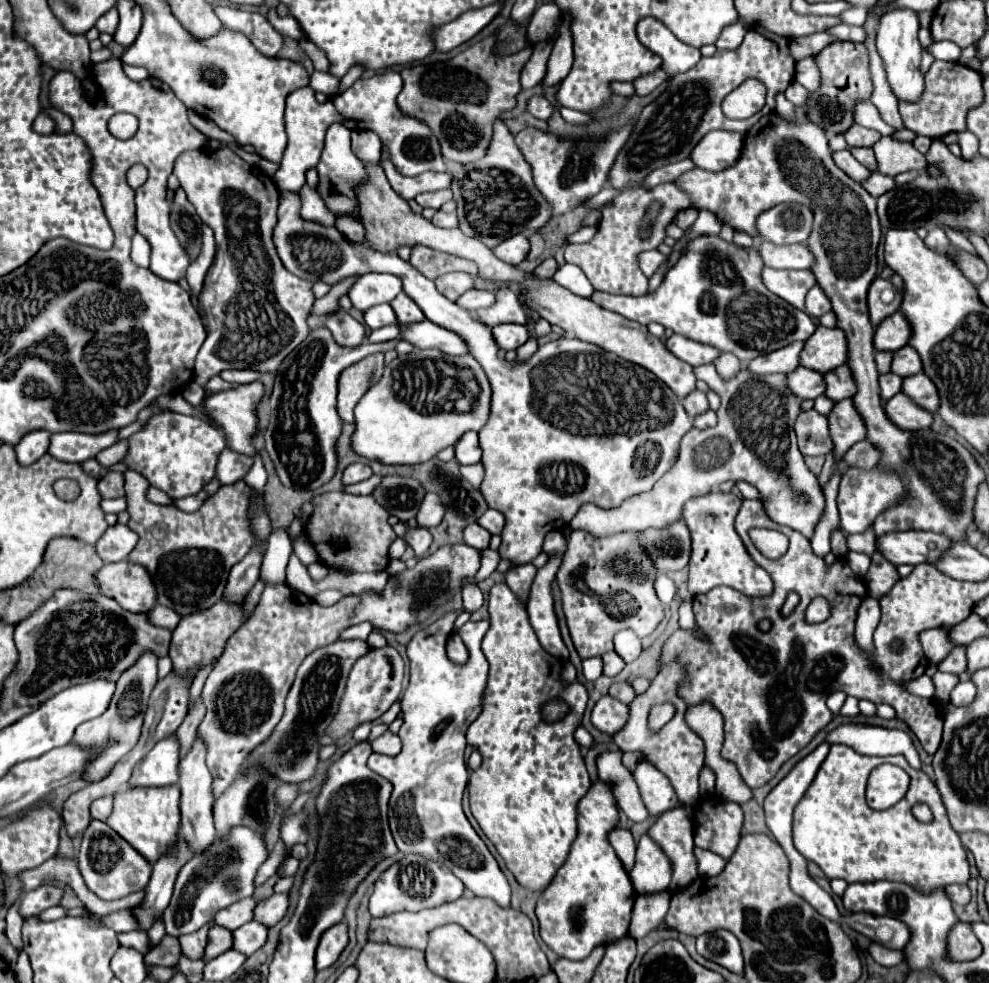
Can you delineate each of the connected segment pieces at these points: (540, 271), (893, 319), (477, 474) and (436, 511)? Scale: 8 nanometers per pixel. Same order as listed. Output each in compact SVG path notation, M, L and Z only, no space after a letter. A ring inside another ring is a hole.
M554 257L545 259L534 271L533 274L539 278L551 278L558 269L558 263Z
M895 312L893 316L885 318L877 330L875 330L875 348L877 350L899 350L907 346L911 338L911 324L903 318L901 312Z
M481 462L475 466L461 466L461 476L465 480L469 480L473 484L473 488L479 488L479 484L483 482L483 474L485 474L485 470L483 470Z
M427 492L425 500L421 502L421 508L417 512L417 522L423 528L433 528L443 520L443 504L439 500L439 496L435 496L433 492Z

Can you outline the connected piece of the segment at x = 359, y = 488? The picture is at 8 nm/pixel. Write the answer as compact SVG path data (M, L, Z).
M371 476L369 480L359 482L359 484L355 484L355 486L345 486L343 490L345 490L345 492L351 492L351 494L371 494L371 492L377 488L379 480L381 480L381 476Z

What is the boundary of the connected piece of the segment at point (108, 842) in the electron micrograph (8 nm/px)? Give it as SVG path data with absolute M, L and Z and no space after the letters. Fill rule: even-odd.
M91 820L89 828L83 832L77 858L87 888L101 900L119 900L131 892L139 892L147 886L151 876L151 864L101 820Z

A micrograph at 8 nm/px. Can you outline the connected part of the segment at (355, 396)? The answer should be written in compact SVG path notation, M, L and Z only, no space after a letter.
M383 352L371 354L341 372L337 412L343 422L349 422L349 424L355 422L353 418L355 404L363 398L363 392L367 392L367 388L371 388L371 384L375 384L375 380L383 376L383 368L385 368L383 356L385 356Z

